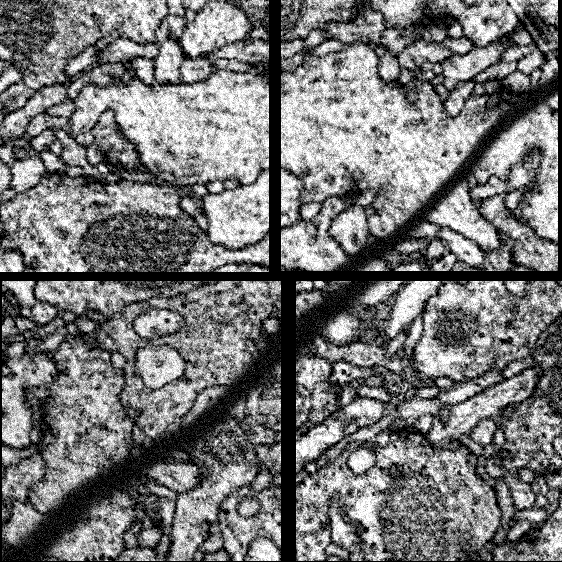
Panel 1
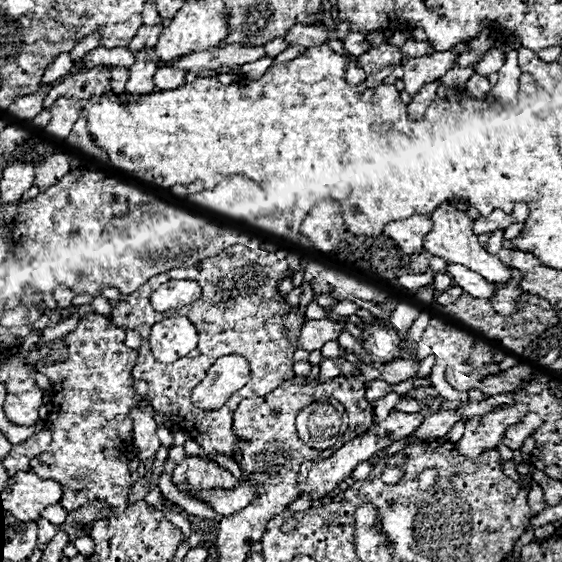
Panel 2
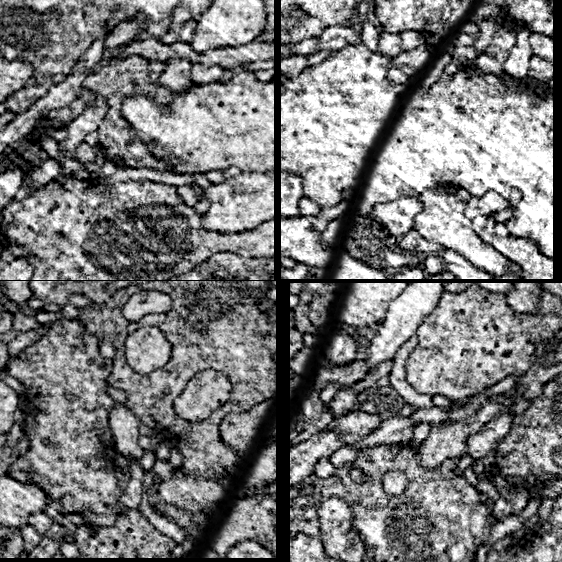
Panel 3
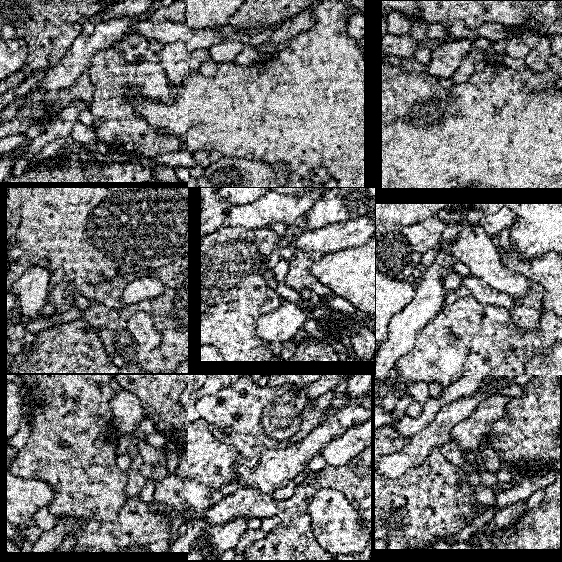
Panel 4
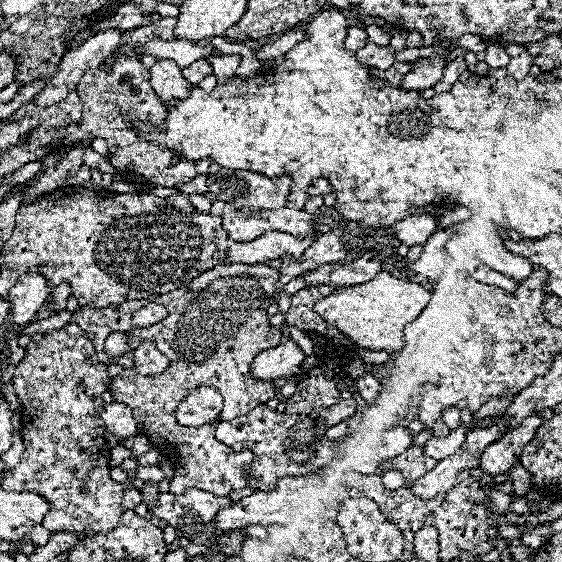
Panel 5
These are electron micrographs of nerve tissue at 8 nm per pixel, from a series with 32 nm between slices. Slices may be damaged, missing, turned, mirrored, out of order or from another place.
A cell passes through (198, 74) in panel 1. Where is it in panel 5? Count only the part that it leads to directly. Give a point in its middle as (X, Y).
(201, 69)

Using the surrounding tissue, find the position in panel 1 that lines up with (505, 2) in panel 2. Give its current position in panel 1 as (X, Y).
(543, 0)

